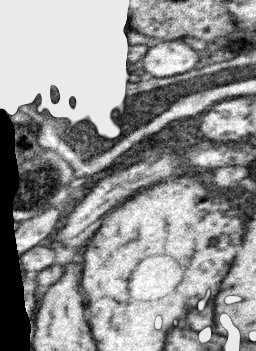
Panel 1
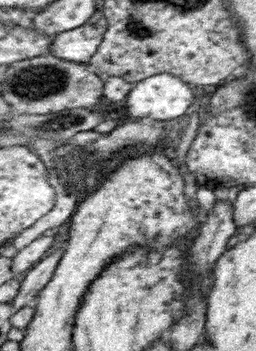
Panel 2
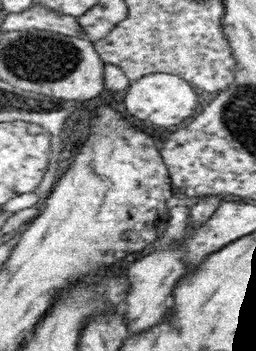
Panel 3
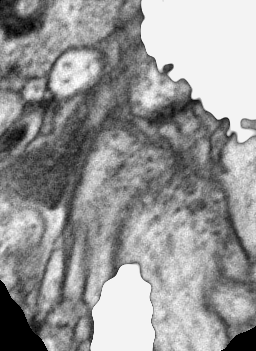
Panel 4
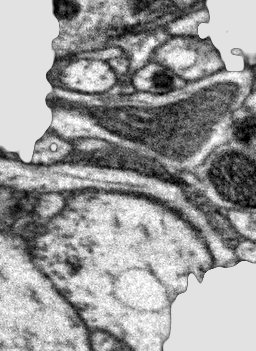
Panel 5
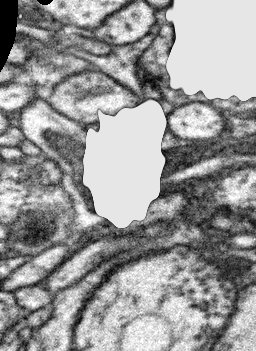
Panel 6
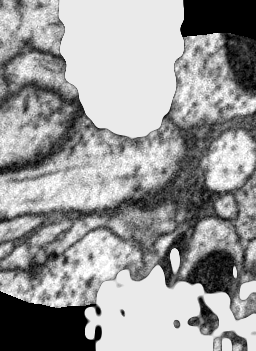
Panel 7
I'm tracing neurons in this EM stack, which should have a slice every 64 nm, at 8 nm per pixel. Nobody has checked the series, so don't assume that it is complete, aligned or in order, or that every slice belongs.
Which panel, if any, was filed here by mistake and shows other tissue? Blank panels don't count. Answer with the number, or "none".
none

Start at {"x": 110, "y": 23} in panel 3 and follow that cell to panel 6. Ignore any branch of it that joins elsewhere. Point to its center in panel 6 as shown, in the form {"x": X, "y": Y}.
{"x": 121, "y": 65}

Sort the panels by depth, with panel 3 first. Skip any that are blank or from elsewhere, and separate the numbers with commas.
3, 7, 2, 4, 6, 1, 5

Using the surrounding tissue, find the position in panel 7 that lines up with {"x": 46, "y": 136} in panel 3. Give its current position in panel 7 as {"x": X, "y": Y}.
{"x": 144, "y": 242}

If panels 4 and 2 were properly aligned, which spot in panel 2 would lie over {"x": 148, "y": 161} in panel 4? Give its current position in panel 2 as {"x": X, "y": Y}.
{"x": 172, "y": 212}

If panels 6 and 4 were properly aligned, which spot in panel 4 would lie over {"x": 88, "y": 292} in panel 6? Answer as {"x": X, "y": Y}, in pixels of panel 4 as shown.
{"x": 106, "y": 271}

